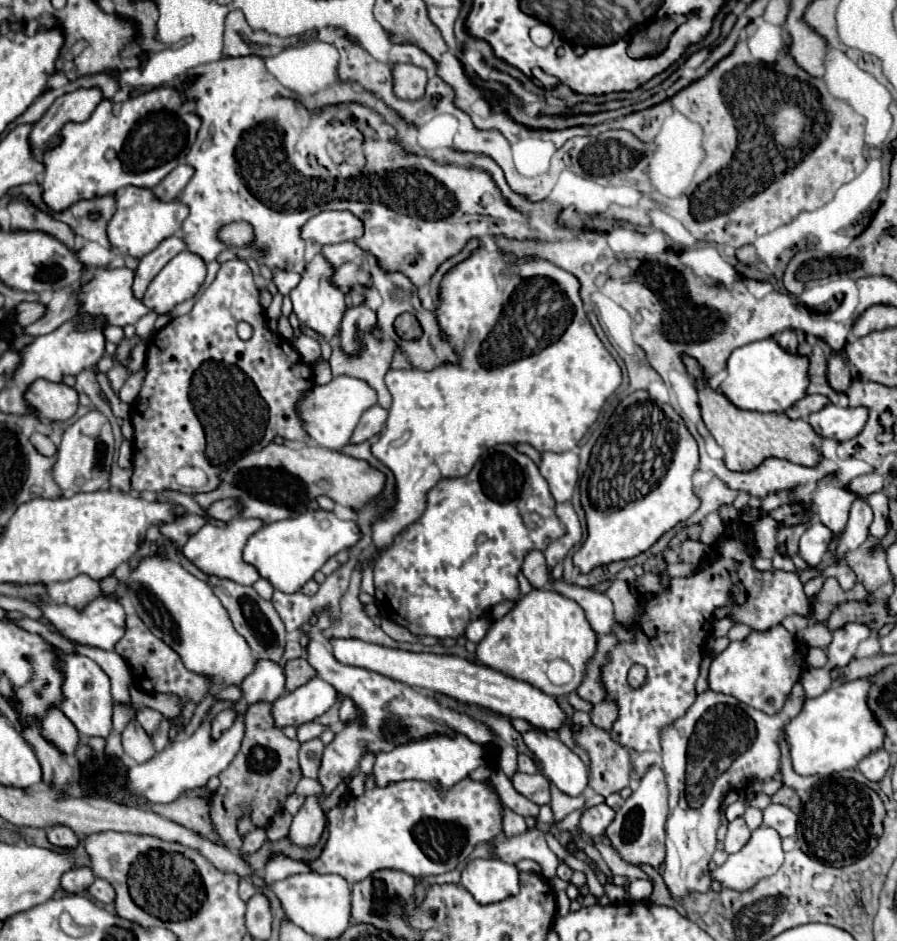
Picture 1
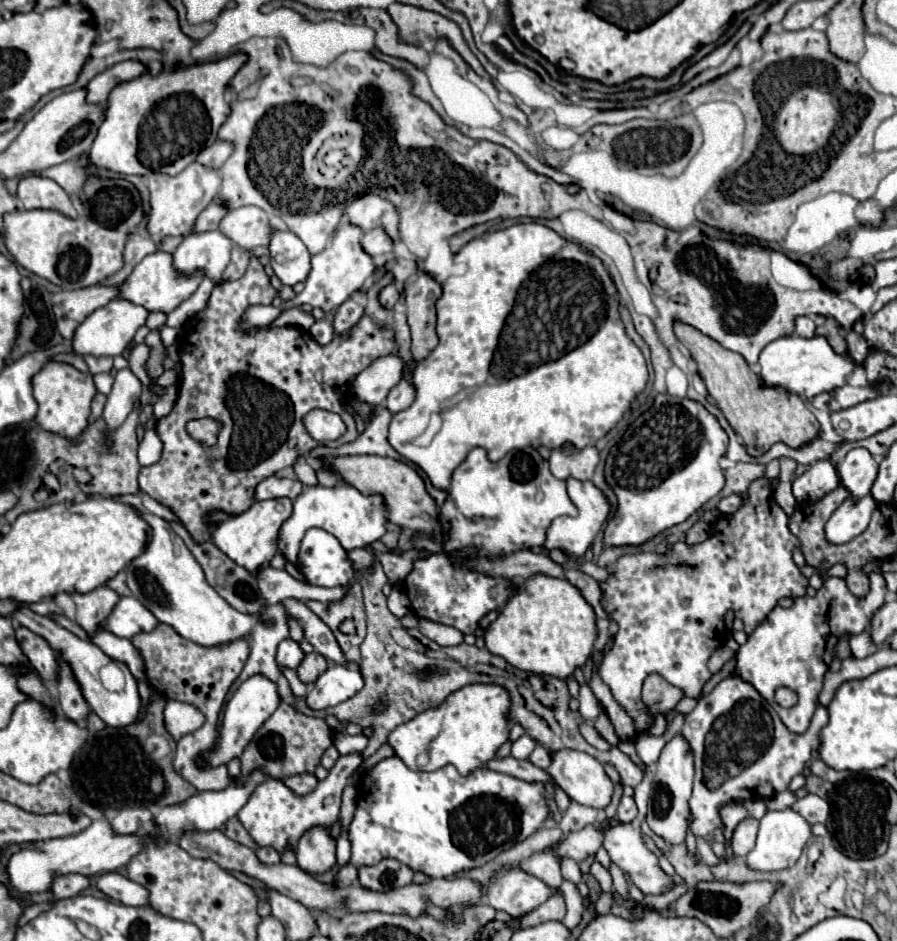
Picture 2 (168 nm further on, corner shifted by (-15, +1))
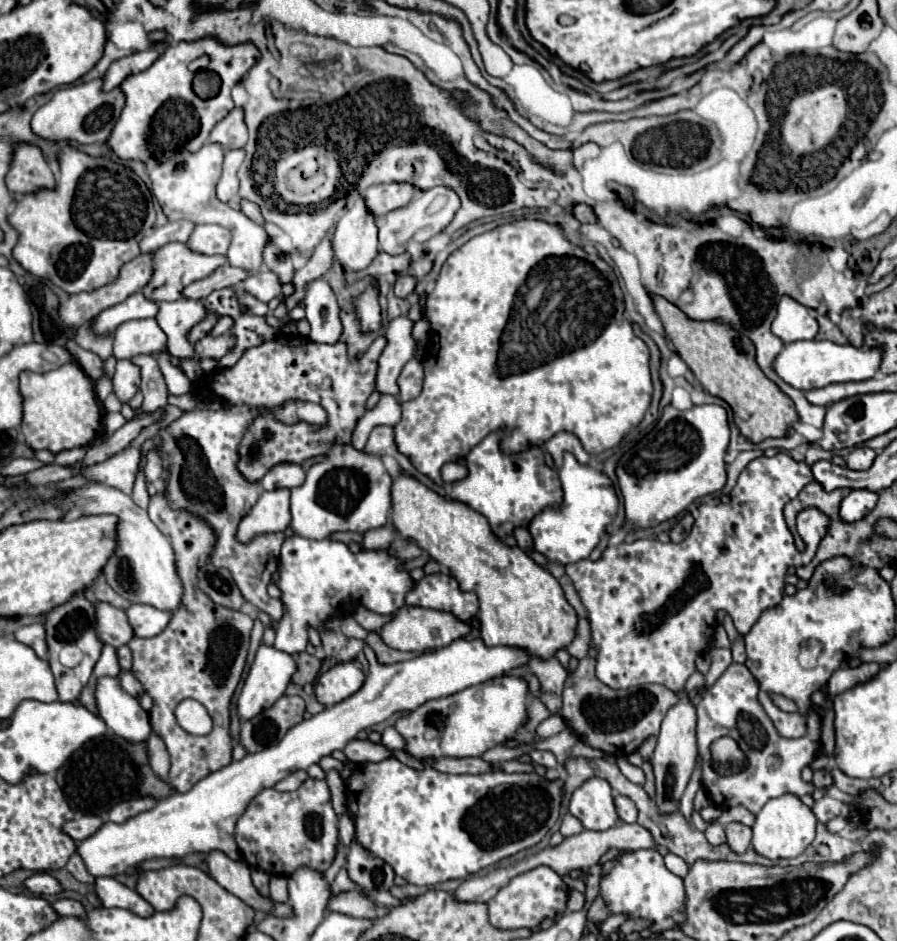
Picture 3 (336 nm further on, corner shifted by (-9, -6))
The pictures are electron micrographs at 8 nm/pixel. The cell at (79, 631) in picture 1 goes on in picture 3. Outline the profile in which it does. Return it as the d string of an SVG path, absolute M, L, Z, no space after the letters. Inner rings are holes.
M130 605L126 609L126 617L130 627L134 629L134 637L154 637L164 631L172 613L158 611L156 607L146 605Z

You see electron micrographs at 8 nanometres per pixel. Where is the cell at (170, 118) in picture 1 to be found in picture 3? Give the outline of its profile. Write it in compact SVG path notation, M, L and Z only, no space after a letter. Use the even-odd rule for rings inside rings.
M200 39L198 43L176 43L170 45L162 51L162 55L142 73L138 75L130 75L130 79L126 79L120 85L120 91L124 93L124 109L106 141L108 149L112 153L116 153L120 159L132 159L132 161L162 161L166 153L174 153L174 151L182 151L186 149L188 153L196 153L208 139L210 131L214 129L214 125L218 121L222 121L232 109L234 103L230 99L230 89L242 79L242 75L258 61L258 49L252 43L244 43L244 45L236 45L236 47L224 47L220 45L216 39ZM206 55L210 59L208 69L218 73L222 79L220 91L216 97L212 99L200 99L194 89L192 89L192 73L188 71L188 63L192 63L194 59Z

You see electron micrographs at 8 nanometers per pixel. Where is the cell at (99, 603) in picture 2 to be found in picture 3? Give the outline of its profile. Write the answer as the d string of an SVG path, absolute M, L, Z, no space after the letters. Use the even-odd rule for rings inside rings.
M86 591L86 599L94 603L96 609L96 633L102 643L108 643L112 647L126 645L134 635L130 631L130 625L126 623L126 613L110 603L98 601L90 591Z

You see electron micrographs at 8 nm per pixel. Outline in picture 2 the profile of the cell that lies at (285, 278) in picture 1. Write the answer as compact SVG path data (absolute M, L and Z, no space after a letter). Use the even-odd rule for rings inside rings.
M272 230L268 250L270 266L282 284L294 286L306 280L310 272L310 252L296 234L290 230Z

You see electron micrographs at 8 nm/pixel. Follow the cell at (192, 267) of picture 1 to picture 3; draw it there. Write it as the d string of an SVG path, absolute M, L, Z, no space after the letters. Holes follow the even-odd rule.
M198 225L194 227L190 239L186 241L188 249L202 255L226 255L232 241L232 233L220 225Z

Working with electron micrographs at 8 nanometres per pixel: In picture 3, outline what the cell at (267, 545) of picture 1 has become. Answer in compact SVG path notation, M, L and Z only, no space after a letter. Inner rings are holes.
M352 445L332 447L326 461L310 467L304 485L292 491L290 527L296 535L306 539L328 539L340 531L364 535L366 531L380 529L388 523L390 485L392 477L380 457L356 451Z

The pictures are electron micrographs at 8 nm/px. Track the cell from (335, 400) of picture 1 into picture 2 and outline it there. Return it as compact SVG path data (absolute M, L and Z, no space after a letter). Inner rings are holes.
M398 346L388 356L376 358L366 370L362 370L354 384L352 396L368 404L380 404L386 400L388 392L400 382L404 370L404 360L398 356Z

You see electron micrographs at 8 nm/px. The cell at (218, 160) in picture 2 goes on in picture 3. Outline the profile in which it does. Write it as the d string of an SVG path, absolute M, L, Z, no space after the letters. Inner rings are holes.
M232 109L230 115L226 115L226 119L218 123L218 127L214 127L208 137L208 143L220 145L224 153L232 149L242 149L246 145L246 125L242 123L242 111Z

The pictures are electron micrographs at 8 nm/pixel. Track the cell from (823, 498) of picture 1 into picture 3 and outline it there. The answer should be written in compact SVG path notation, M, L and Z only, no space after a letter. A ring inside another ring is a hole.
M856 447L854 453L846 457L846 467L852 471L866 471L870 469L870 463L874 463L874 457L876 457L876 451L868 447Z

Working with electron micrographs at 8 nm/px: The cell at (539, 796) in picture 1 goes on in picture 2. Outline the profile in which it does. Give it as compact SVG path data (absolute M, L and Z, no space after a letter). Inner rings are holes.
M494 756L492 760L488 760L486 768L508 774L508 776L514 776L514 778L520 778L520 780L526 780L526 782L540 780L540 782L546 784L548 780L552 780L542 768L536 768L530 760L516 760L512 756L506 756L506 758Z

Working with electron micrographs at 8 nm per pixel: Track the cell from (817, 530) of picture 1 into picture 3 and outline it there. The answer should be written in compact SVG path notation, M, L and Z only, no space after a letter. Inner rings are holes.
M854 489L848 497L844 497L840 505L840 519L844 523L856 523L874 509L876 501L878 501L878 493Z

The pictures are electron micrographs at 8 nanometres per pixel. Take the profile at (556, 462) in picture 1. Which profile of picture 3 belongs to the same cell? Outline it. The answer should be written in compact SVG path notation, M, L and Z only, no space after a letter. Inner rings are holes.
M558 433L558 435L554 435L546 443L546 451L552 455L556 469L562 467L562 455L566 451L570 451L578 459L578 463L582 463L582 465L588 465L590 463L590 455L584 451L584 447L580 445L578 437L572 435L572 433Z

